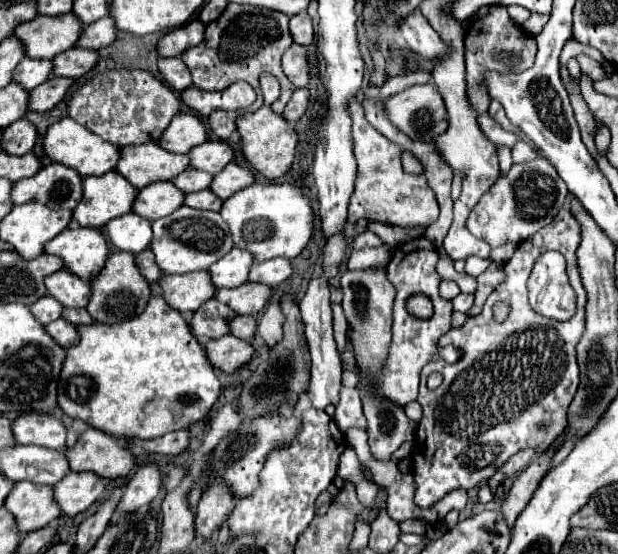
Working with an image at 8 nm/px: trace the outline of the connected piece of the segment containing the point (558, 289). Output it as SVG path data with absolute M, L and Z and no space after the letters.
M559 252L541 254L527 280L529 304L535 312L567 320L575 314L575 292L565 274L565 258Z

